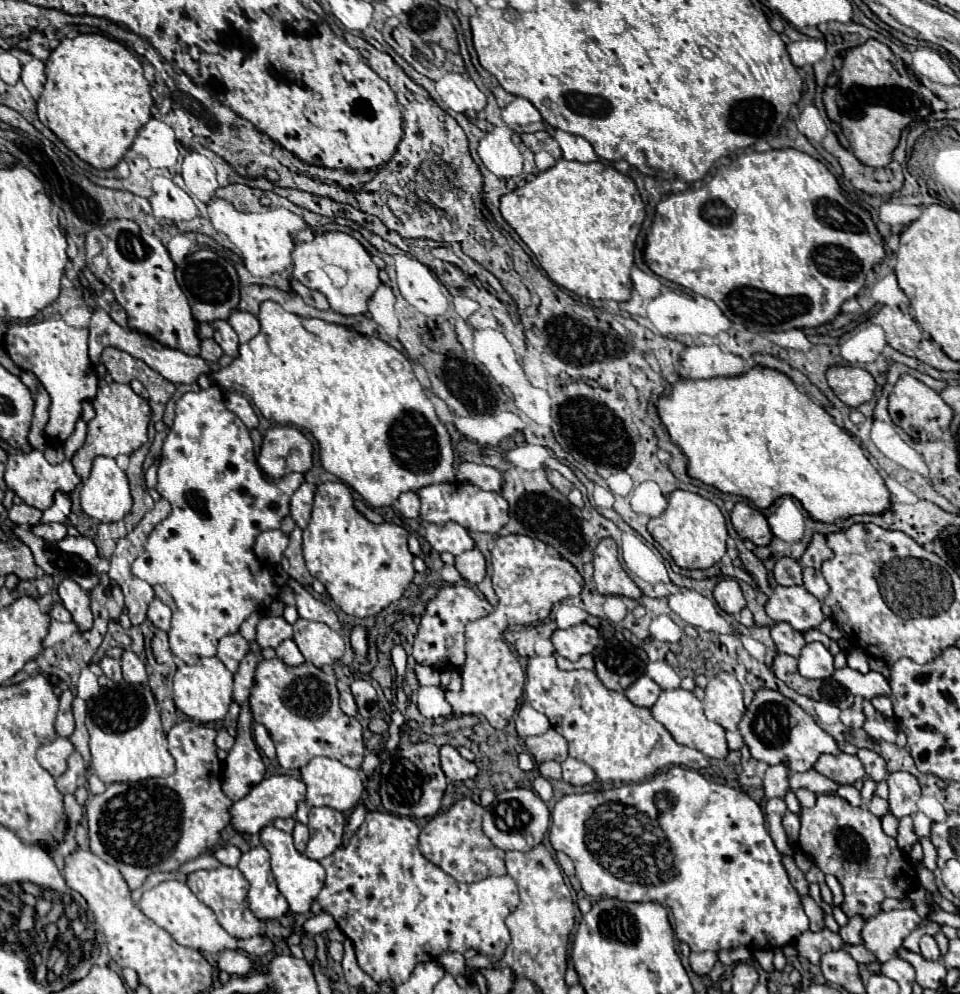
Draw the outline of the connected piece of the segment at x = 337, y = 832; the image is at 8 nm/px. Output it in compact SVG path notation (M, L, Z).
M311 808L309 810L309 834L311 834L311 840L307 844L305 856L311 858L311 860L321 860L325 856L331 856L341 846L343 830L345 830L345 816L341 812L335 812L331 808Z

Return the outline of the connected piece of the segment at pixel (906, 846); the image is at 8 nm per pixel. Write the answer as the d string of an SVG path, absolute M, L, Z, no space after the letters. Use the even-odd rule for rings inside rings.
M909 816L901 818L901 834L897 836L899 848L901 848L903 852L909 852L909 850L913 848L913 844L917 844L917 842L919 842L919 838L917 838L917 834L915 834L915 830L913 830L913 820L911 820Z

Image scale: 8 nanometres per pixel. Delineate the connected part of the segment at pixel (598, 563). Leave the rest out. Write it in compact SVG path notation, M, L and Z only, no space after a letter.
M603 538L593 554L593 580L603 596L639 598L641 590L621 568L617 558L617 544L613 538Z

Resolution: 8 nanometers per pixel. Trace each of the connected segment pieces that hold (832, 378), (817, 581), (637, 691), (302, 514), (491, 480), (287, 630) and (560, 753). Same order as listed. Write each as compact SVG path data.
M831 366L827 370L827 382L835 396L847 406L861 406L873 398L875 380L859 366Z
M805 568L803 570L803 586L817 598L825 598L829 592L829 584L825 582L823 574L815 568Z
M639 676L639 680L635 680L625 692L629 702L633 702L635 706L643 706L643 708L651 708L655 704L655 700L661 694L659 684L655 684L649 676Z
M305 482L291 498L291 518L295 520L295 524L305 530L309 520L311 520L311 510L313 510L313 496L317 492L315 484Z
M473 462L459 464L457 480L469 482L469 484L479 486L481 490L493 490L493 492L499 492L499 488L503 486L503 478L499 470L485 464L473 464Z
M265 616L257 624L257 644L261 648L277 648L283 640L293 638L293 626L285 618Z
M549 728L545 734L525 738L525 746L537 764L547 760L563 762L567 758L567 740L553 728Z

